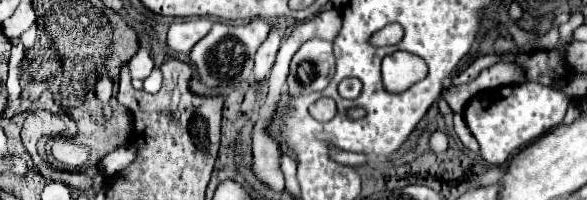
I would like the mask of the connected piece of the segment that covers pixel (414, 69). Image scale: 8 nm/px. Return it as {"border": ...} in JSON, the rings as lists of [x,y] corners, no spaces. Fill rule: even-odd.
{"border":[[[395,51],[382,60],[381,73],[383,87],[389,93],[403,93],[427,75],[427,65],[413,53]]]}

